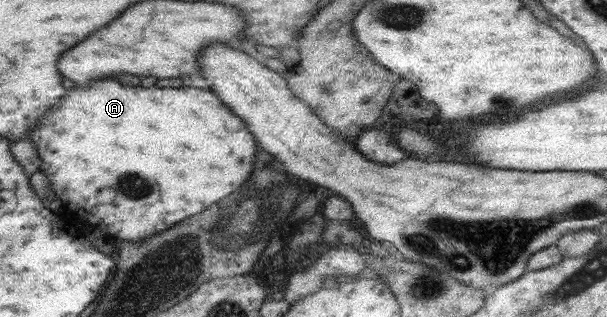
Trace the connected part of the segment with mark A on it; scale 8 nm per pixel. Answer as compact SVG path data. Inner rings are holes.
M98 81L90 85L90 89L72 89L62 99L60 107L55 107L52 113L43 115L42 123L38 123L36 129L31 129L29 139L36 146L36 151L41 160L38 170L47 175L56 197L61 201L62 208L76 213L80 219L84 219L89 228L98 228L104 237L114 237L125 241L140 241L160 231L172 227L175 223L192 217L206 207L218 203L220 199L236 193L246 179L250 177L256 161L257 149L259 149L254 136L249 132L246 124L234 115L210 90L193 88L192 86L179 87L178 89L142 89L142 87L122 87L115 81ZM102 187L110 187L116 191L116 199L110 205L102 205L96 201L96 191Z

